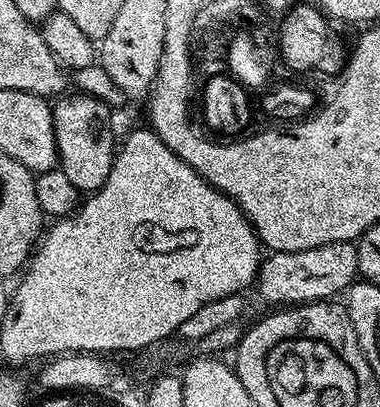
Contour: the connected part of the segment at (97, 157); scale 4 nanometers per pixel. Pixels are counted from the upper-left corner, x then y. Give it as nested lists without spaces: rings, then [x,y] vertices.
[[[88,94],[77,95],[76,99],[60,98],[53,107],[55,144],[59,150],[58,166],[65,173],[65,177],[73,181],[73,185],[80,193],[94,193],[103,188],[113,169],[113,161],[117,154],[117,139],[115,143],[106,121],[103,120],[109,112],[108,108],[99,99],[92,98]]]

